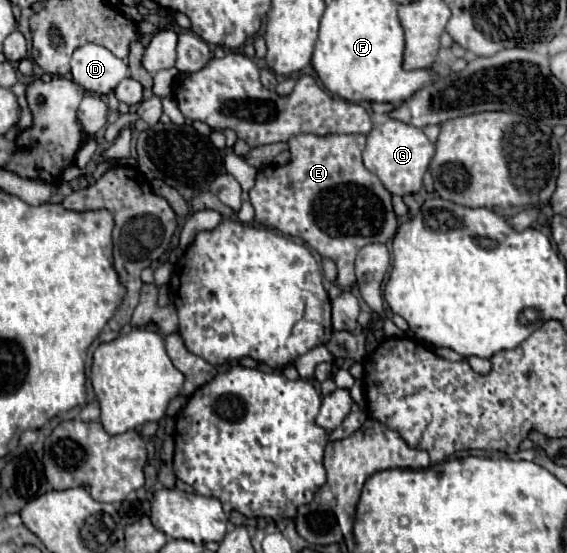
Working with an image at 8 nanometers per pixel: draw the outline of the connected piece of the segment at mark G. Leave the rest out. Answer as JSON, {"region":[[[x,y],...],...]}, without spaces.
{"region":[[[388,118],[386,122],[376,124],[368,134],[364,150],[364,166],[380,178],[380,182],[386,186],[390,194],[406,196],[422,190],[422,178],[432,156],[434,144],[426,138],[426,134],[420,128]]]}

